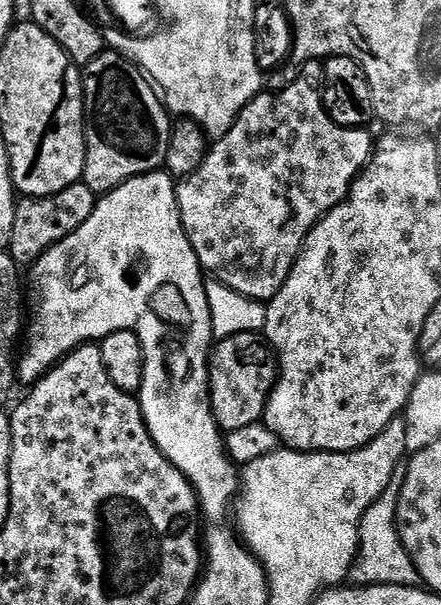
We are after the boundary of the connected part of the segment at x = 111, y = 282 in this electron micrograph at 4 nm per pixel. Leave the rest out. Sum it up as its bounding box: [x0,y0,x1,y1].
[16,170,239,523]

